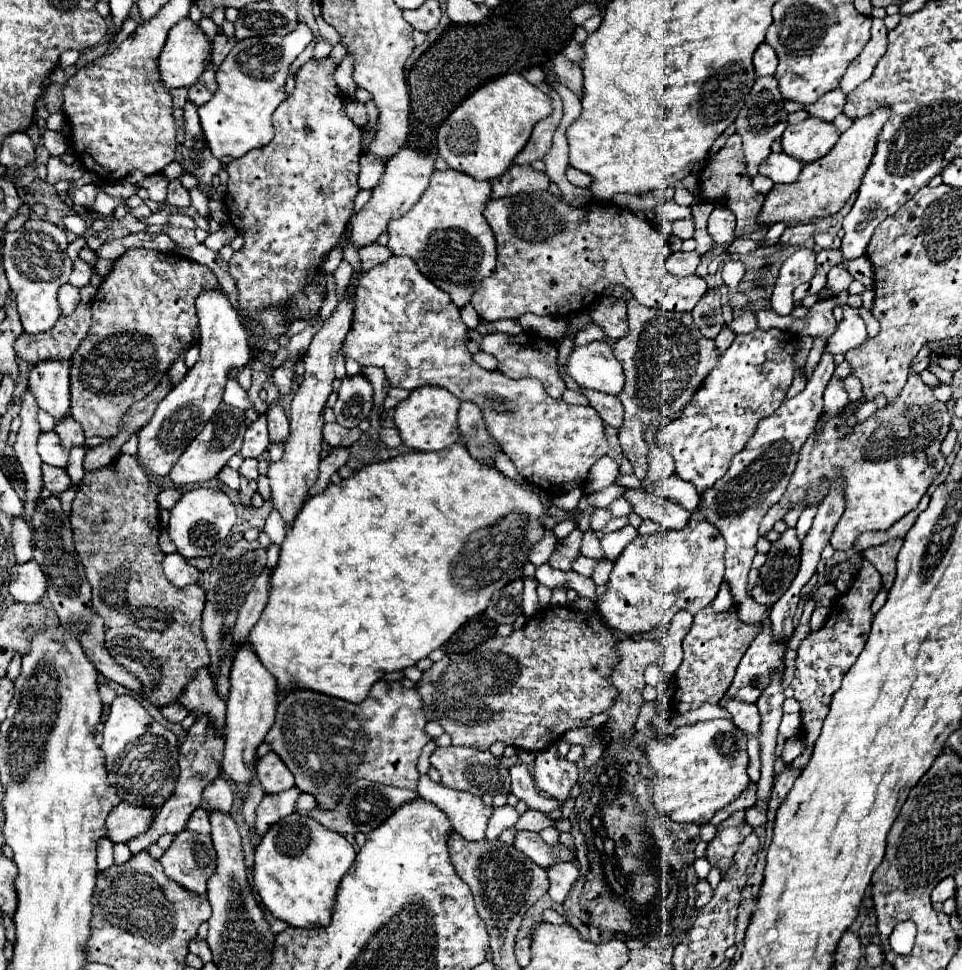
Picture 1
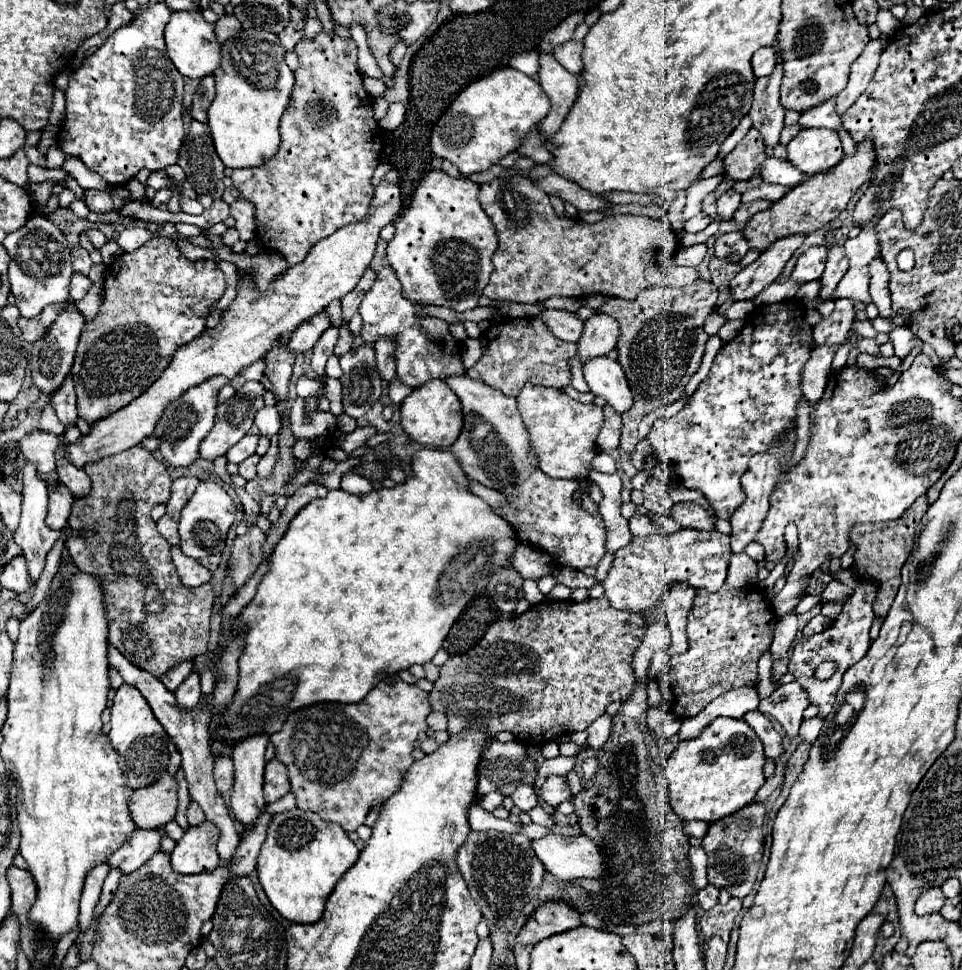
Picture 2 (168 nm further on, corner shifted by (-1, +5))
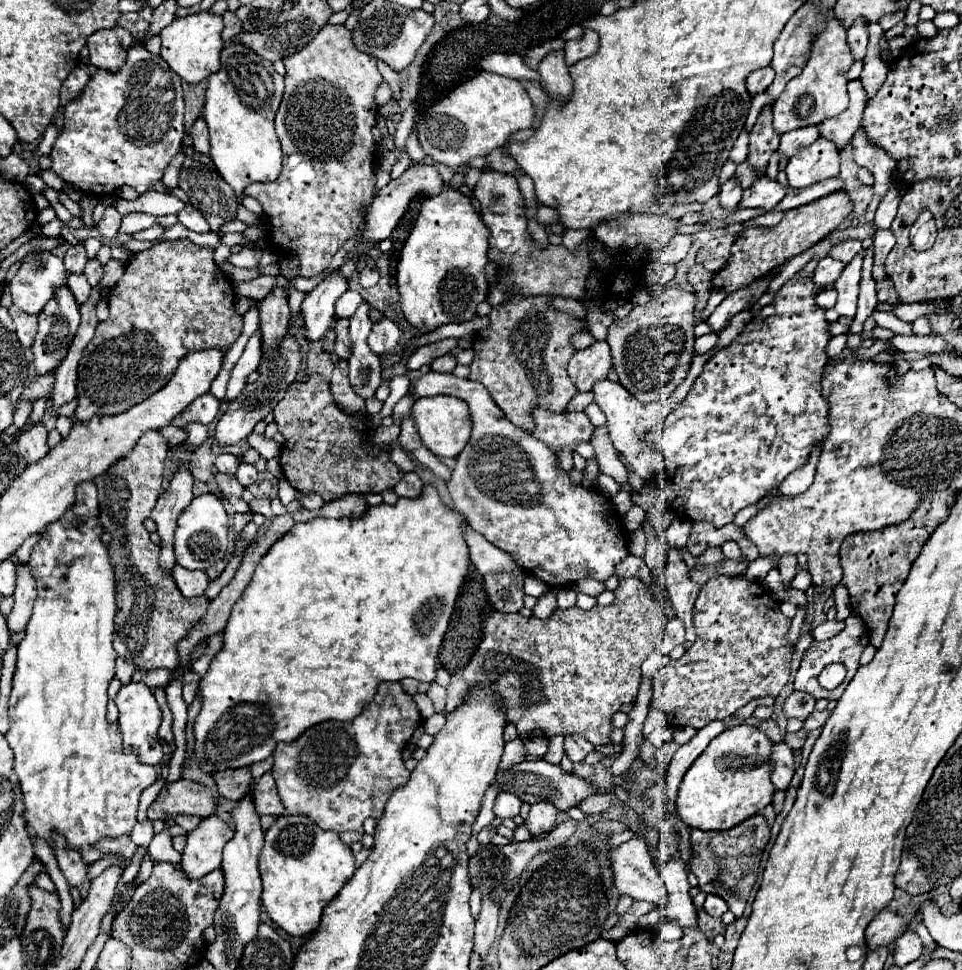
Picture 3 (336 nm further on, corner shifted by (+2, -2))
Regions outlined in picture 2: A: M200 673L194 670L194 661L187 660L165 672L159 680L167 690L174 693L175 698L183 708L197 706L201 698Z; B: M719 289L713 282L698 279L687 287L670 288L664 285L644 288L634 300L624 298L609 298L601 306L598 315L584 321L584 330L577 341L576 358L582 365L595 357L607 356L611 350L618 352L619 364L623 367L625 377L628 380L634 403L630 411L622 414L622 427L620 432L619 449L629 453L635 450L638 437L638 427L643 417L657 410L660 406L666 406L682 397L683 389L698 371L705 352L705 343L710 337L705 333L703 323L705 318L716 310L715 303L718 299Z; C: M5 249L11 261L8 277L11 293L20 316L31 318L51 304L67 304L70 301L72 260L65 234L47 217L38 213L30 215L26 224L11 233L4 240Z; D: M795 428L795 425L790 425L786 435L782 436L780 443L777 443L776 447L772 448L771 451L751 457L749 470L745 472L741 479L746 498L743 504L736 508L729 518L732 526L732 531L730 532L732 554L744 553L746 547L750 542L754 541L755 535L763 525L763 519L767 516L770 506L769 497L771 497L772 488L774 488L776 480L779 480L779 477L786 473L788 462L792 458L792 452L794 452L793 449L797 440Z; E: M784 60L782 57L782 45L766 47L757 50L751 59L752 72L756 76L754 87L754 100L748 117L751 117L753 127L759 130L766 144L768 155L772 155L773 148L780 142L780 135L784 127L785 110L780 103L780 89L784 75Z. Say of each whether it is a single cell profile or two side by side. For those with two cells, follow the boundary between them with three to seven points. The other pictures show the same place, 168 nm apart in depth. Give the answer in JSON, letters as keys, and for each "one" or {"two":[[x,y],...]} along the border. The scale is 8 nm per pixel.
{"A":{"two":[[194,671],[174,690],[174,693]]},"B":{"two":[[599,312],[610,316],[618,324],[619,335],[616,347]]},"C":"one","D":"one","E":{"two":[[774,47],[774,68],[768,75],[756,78]]}}

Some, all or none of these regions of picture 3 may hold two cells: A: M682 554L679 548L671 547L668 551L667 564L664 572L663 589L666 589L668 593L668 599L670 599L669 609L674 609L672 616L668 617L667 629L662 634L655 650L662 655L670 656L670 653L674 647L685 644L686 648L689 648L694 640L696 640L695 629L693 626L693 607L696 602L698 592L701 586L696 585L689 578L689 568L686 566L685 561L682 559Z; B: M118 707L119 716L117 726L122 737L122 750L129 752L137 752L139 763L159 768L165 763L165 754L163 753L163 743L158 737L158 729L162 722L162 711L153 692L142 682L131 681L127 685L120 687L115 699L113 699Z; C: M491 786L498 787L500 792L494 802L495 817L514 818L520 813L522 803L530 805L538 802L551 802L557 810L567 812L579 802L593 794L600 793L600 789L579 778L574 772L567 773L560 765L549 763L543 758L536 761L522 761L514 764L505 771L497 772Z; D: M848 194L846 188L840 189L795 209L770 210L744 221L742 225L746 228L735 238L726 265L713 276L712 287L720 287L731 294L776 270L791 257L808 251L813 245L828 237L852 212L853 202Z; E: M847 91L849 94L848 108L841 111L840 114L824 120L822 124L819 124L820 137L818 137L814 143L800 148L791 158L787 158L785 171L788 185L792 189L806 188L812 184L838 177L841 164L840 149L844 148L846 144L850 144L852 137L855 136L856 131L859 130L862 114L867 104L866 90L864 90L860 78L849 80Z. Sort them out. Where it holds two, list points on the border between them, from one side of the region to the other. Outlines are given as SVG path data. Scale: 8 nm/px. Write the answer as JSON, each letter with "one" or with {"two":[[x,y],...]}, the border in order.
{"A":{"two":[[672,615],[683,622],[683,643]]},"B":"one","C":{"two":[[500,791],[512,792],[523,802]]},"D":{"two":[[783,211],[782,217],[773,226],[753,225],[746,228]]},"E":{"two":[[820,136],[827,138],[839,150]]}}

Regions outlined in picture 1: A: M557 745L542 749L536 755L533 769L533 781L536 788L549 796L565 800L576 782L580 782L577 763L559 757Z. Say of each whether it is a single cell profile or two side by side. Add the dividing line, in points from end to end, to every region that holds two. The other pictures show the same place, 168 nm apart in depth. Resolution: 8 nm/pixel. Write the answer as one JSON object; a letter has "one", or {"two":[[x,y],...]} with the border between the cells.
{"A":"one"}

